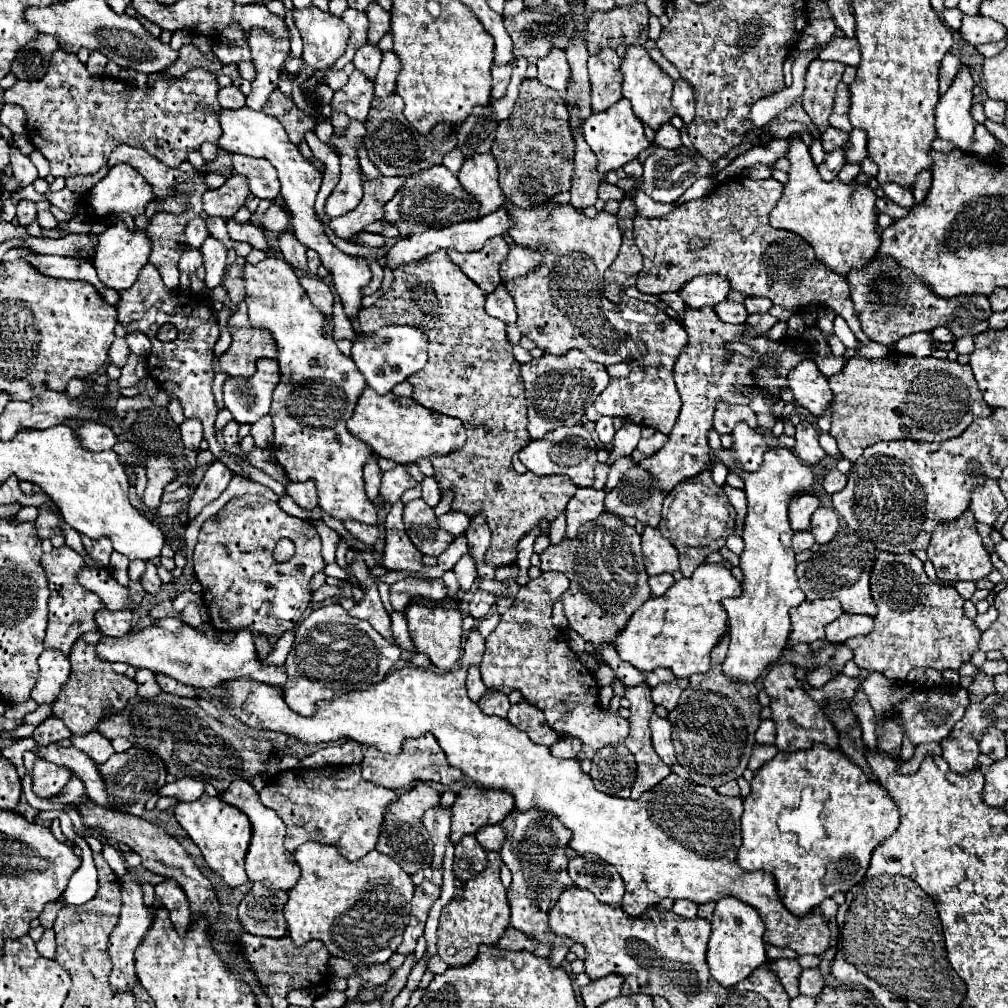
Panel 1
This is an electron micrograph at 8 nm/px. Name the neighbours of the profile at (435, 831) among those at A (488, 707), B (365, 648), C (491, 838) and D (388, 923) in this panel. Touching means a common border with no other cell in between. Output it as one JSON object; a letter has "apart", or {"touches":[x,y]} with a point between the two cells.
{"A":"apart","B":"apart","C":"apart","D":"apart"}

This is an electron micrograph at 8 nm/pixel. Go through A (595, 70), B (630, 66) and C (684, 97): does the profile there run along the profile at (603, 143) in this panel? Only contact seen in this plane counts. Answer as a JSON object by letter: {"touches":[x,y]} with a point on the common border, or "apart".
{"A":{"touches":[608,107]},"B":{"touches":[633,110]},"C":"apart"}

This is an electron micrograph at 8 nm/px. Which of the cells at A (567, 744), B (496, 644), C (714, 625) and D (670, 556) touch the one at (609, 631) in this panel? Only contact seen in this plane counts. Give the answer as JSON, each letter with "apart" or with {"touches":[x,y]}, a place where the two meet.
{"A":"apart","B":{"touches":[563,575]},"C":{"touches":[629,620]},"D":{"touches":[643,556]}}

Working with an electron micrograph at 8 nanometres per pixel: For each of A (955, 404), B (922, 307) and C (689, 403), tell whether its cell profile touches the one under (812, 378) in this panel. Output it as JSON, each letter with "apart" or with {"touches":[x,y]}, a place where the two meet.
{"A":{"touches":[831,389]},"B":"apart","C":{"touches":[799,364]}}

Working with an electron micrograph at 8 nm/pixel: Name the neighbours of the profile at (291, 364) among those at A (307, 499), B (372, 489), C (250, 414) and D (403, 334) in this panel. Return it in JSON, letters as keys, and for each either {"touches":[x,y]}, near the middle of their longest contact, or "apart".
{"A":{"touches":[314,484]},"B":{"touches":[363,481]},"C":{"touches":[275,386]},"D":{"touches":[359,371]}}

